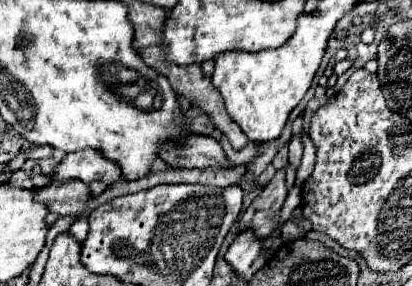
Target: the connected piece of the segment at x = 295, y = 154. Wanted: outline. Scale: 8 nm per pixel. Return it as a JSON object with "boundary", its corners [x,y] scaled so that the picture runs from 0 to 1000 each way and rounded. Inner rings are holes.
{"boundary":[[[731,469],[711,476],[701,493],[701,570],[723,584],[723,559],[731,559],[735,542],[735,507],[731,493]]]}

